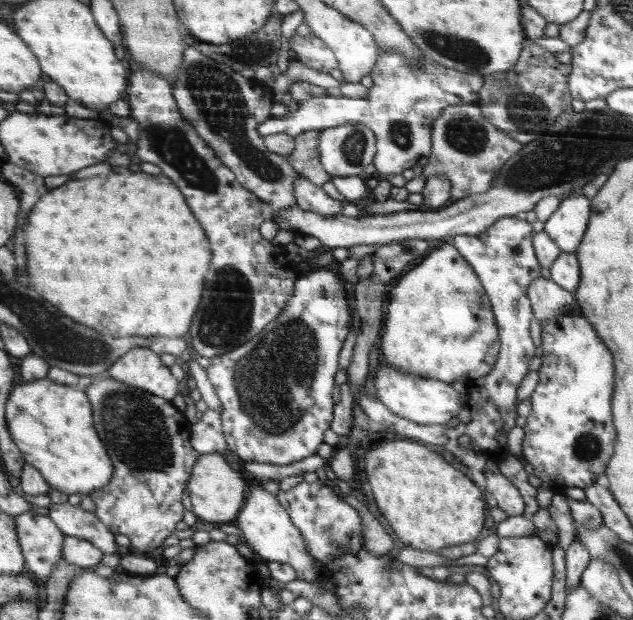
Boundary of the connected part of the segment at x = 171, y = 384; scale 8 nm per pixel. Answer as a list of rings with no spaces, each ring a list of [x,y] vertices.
[[[144,347],[132,348],[118,358],[108,368],[108,374],[118,381],[150,391],[170,402],[174,402],[178,394],[186,393],[184,381],[174,377],[174,370],[166,366],[166,358]]]

